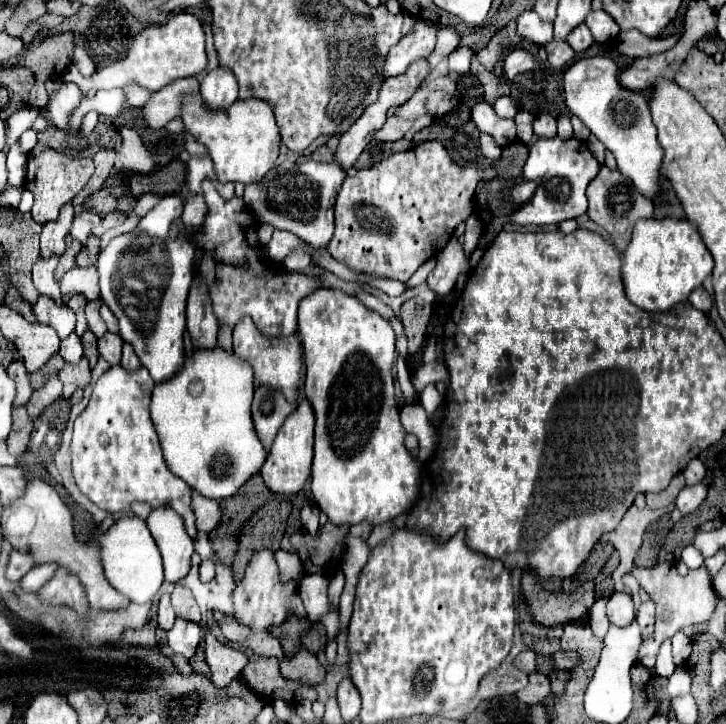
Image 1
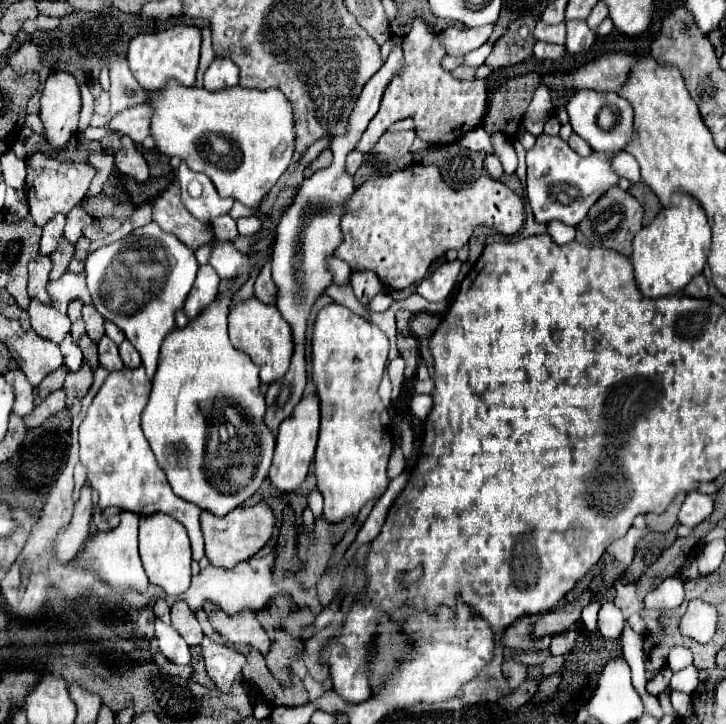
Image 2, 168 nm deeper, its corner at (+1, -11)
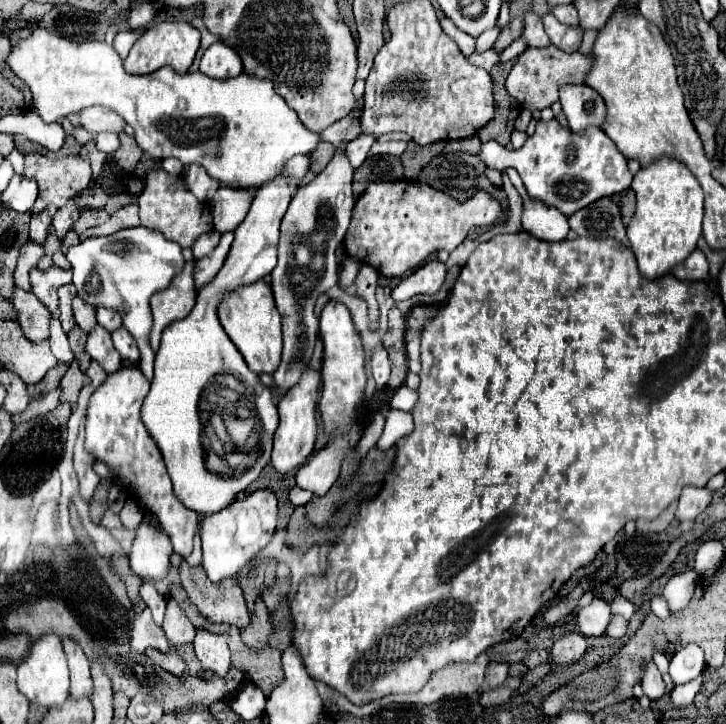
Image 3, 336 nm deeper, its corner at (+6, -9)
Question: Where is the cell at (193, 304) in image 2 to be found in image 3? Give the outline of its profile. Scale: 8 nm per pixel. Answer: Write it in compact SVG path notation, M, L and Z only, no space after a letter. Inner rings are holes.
M232 231L222 233L220 243L216 245L216 249L214 249L208 257L204 257L204 259L200 259L200 261L196 261L196 267L194 267L194 281L196 281L196 289L204 287L206 283L210 283L210 281L218 275L218 271L220 271L220 269L222 269L222 265L224 265L224 259L226 259L228 251L230 251L232 241L234 241L234 233Z

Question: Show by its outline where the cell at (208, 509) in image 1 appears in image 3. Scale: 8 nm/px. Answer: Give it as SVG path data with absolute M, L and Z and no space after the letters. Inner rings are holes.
M270 489L254 491L248 497L236 499L224 511L206 515L202 519L202 567L208 573L210 581L220 581L226 577L238 575L238 571L262 551L276 531L276 497Z

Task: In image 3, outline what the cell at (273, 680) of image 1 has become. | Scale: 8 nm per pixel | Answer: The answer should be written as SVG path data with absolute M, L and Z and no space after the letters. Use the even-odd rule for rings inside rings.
M172 585L170 587L170 597L178 601L178 605L190 615L192 623L196 627L208 627L214 633L224 633L228 635L228 645L232 651L232 663L250 675L250 679L264 691L264 695L270 695L270 691L276 687L276 683L282 677L282 663L280 663L280 651L272 649L272 647L264 647L260 651L254 651L250 647L244 645L244 641L240 639L240 631L234 629L234 625L216 625L212 621L208 621L206 617L202 617L196 609L190 607L190 601L184 593L184 589L180 585Z

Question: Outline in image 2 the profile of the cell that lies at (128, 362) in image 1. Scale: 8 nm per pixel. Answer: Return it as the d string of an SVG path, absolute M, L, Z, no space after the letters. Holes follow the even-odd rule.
M123 341L123 343L119 345L119 355L121 355L125 367L135 369L135 367L141 365L141 357L139 357L139 353L135 351L135 347L133 347L129 341Z

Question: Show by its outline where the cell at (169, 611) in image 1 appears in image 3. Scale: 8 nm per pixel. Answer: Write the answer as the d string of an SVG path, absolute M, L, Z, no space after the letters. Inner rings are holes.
M144 581L144 583L142 583L142 587L140 587L140 597L142 597L142 601L150 607L152 615L154 615L154 621L156 621L158 625L162 625L164 607L166 607L166 597L160 595L150 581Z

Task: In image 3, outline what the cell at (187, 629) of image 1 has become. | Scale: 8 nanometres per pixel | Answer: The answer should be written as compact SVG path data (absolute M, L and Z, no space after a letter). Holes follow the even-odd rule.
M144 609L140 615L134 615L134 619L132 619L130 651L142 655L148 647L154 647L154 649L166 653L170 643L168 643L164 631L152 621L150 609Z

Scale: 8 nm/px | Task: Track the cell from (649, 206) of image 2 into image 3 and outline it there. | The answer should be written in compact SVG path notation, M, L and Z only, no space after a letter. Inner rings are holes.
M632 189L628 191L622 191L620 195L612 195L610 199L614 199L618 203L618 207L622 207L622 221L628 225L634 211L636 211L636 195Z

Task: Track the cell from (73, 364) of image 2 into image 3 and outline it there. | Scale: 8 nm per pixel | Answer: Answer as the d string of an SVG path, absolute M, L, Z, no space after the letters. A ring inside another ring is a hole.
M58 311L52 313L52 323L50 323L50 347L52 347L52 353L58 361L62 363L72 363L74 355L72 355L72 349L68 345L68 339L66 339L66 333L62 331L60 327L60 321L58 321Z

